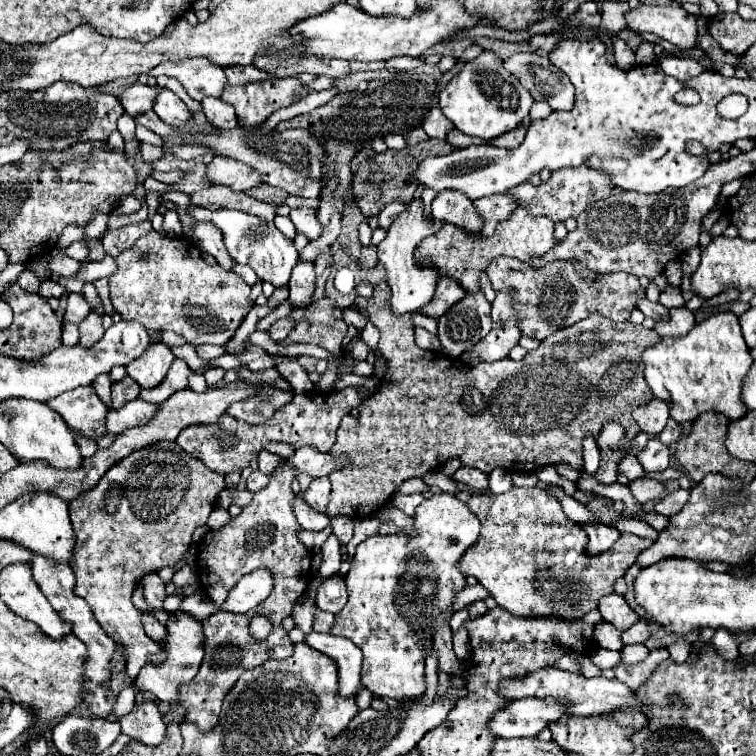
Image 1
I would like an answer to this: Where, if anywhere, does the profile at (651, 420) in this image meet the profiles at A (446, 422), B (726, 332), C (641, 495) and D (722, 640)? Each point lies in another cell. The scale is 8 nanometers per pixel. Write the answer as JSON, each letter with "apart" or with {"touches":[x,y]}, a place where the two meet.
{"A":{"touches":[632,410]},"B":{"touches":[665,402]},"C":"apart","D":"apart"}

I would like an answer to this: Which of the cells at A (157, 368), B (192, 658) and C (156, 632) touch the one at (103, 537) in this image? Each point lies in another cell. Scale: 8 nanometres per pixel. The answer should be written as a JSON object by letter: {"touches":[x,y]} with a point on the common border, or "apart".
{"A":"apart","B":{"touches":[140,670]},"C":{"touches":[147,634]}}

